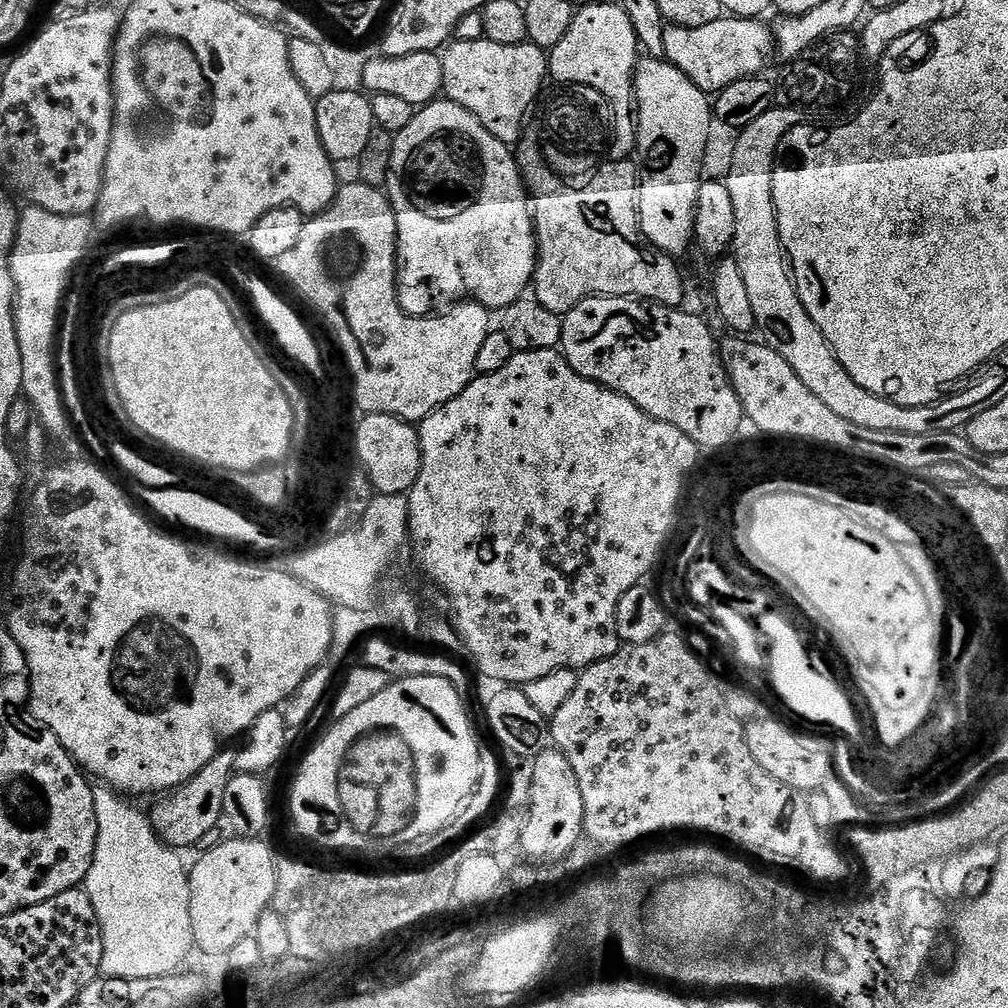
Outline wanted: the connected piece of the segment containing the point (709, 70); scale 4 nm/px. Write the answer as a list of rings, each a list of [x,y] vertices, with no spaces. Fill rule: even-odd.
[[[725,18],[697,28],[683,28],[677,24],[665,27],[666,50],[664,59],[682,70],[694,86],[702,91],[715,94],[730,82],[760,76],[768,64],[768,55],[774,52],[774,32],[756,18]]]

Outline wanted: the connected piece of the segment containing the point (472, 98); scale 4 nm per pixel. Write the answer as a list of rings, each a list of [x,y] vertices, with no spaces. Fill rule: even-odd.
[[[485,39],[478,42],[456,40],[442,52],[443,95],[470,110],[494,138],[515,146],[525,135],[524,119],[530,116],[541,92],[545,91],[548,57],[545,49],[531,42],[502,46]]]

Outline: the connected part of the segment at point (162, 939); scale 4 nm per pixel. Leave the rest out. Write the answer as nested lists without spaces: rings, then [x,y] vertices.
[[[107,786],[97,787],[94,791],[94,814],[98,818],[98,842],[94,850],[94,862],[90,866],[88,876],[84,879],[82,885],[87,892],[90,902],[94,906],[94,910],[98,914],[98,922],[102,930],[102,966],[101,973],[105,977],[113,980],[133,980],[134,978],[158,978],[159,976],[170,976],[177,971],[176,968],[191,952],[194,952],[194,941],[192,938],[192,923],[190,922],[190,886],[188,878],[189,869],[184,868],[184,860],[177,849],[163,844],[160,837],[156,835],[156,831],[152,829],[152,821],[147,815],[144,816],[135,808],[135,803],[129,802],[127,799],[121,798],[117,793],[113,792]]]

